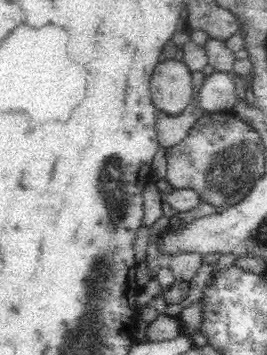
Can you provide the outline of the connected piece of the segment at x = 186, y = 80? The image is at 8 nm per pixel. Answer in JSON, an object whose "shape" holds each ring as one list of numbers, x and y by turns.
{"shape":[[162,58,153,68,150,84,156,109,178,115,186,106,194,103,192,70,183,59]]}

